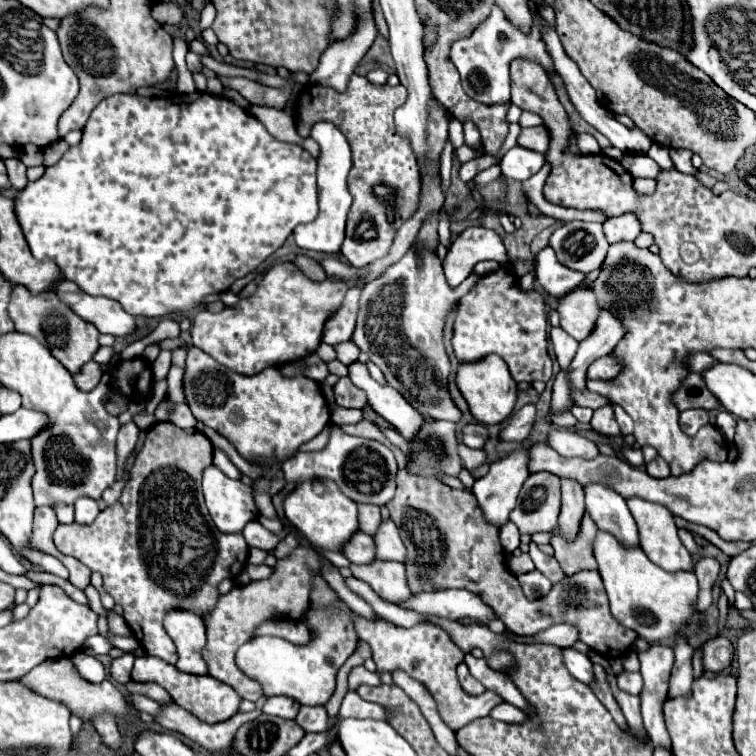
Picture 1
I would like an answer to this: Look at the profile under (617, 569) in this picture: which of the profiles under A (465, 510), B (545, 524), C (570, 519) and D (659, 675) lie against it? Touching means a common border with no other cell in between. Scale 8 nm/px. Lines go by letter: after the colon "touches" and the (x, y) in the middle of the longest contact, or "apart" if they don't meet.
A: touches (609, 606)
B: apart
C: apart
D: touches (658, 642)

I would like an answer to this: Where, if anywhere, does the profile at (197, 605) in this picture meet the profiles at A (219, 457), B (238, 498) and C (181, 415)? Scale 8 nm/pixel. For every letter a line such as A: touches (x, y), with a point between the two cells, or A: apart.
A: touches (212, 457)
B: touches (207, 506)
C: touches (181, 427)

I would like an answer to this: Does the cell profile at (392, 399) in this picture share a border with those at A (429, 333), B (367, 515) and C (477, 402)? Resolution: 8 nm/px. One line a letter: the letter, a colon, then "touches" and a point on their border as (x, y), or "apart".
A: touches (405, 398)
B: apart
C: apart

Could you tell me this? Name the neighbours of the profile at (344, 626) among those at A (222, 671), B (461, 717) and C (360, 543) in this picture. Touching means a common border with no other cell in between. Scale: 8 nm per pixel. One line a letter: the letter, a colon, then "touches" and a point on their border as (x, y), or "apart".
A: touches (242, 671)
B: touches (355, 628)
C: apart

